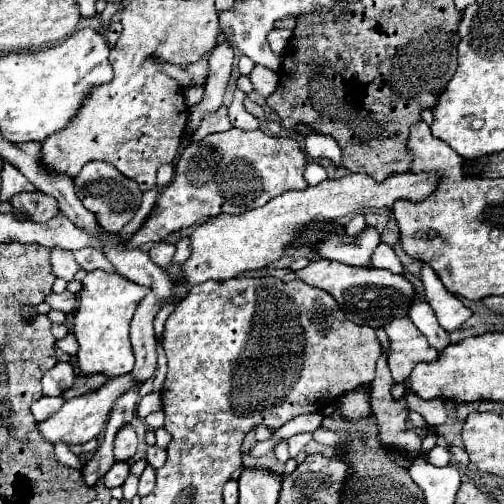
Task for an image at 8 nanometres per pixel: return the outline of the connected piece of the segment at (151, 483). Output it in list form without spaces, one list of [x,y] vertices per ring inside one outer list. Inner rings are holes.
[[[147,465],[147,467],[145,467],[145,471],[143,471],[143,475],[141,475],[139,495],[141,495],[141,497],[149,495],[149,493],[153,491],[153,487],[155,487],[155,469],[153,469],[151,465]]]

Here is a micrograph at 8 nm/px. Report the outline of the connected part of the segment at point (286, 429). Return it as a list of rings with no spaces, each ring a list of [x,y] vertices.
[[[309,413],[309,415],[299,415],[295,419],[291,419],[289,423],[285,423],[283,427],[279,427],[267,441],[263,443],[257,443],[253,449],[251,449],[251,457],[263,457],[267,455],[269,451],[273,451],[283,439],[289,439],[297,433],[303,433],[303,431],[315,431],[321,427],[321,421],[323,421],[323,415],[321,413]]]

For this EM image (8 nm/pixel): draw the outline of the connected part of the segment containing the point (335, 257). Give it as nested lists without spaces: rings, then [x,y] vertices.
[[[365,227],[361,233],[349,237],[347,233],[331,233],[325,241],[313,245],[311,249],[329,261],[365,267],[379,245],[379,233],[373,227]]]

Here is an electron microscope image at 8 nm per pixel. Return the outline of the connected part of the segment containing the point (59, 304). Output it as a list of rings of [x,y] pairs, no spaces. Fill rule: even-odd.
[[[63,291],[61,295],[57,295],[57,293],[49,293],[49,295],[45,297],[45,303],[49,303],[53,309],[61,309],[61,311],[65,311],[65,313],[69,315],[69,313],[75,309],[77,299],[75,299],[73,293]]]

